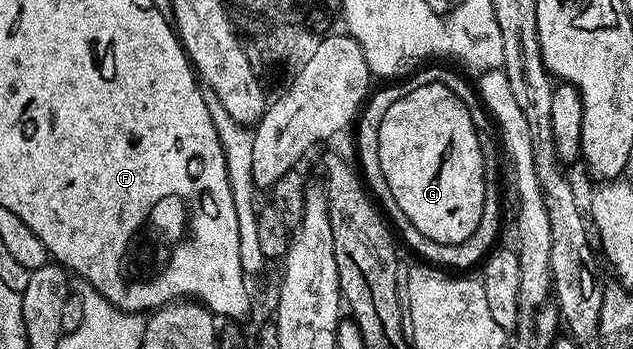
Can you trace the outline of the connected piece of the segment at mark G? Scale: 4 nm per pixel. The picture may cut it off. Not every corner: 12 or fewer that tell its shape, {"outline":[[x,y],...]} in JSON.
{"outline":[[450,88],[391,104],[378,155],[422,236],[462,244],[486,164]]}

